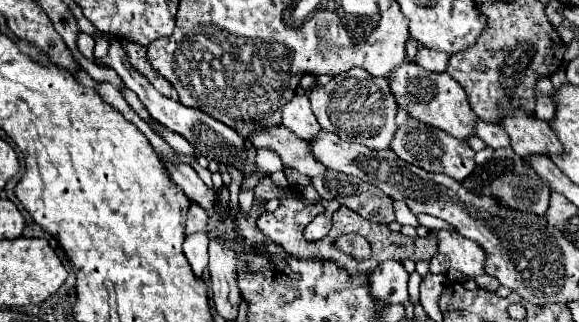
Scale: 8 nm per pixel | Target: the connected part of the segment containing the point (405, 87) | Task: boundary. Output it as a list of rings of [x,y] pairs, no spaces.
[[[401,63],[399,69],[393,69],[389,75],[389,87],[395,95],[397,107],[407,111],[407,115],[415,121],[423,121],[425,125],[443,129],[445,133],[457,137],[457,139],[467,139],[473,135],[473,125],[475,125],[475,113],[469,107],[467,93],[463,87],[449,75],[449,73],[427,73],[427,69],[415,65],[415,63]]]

